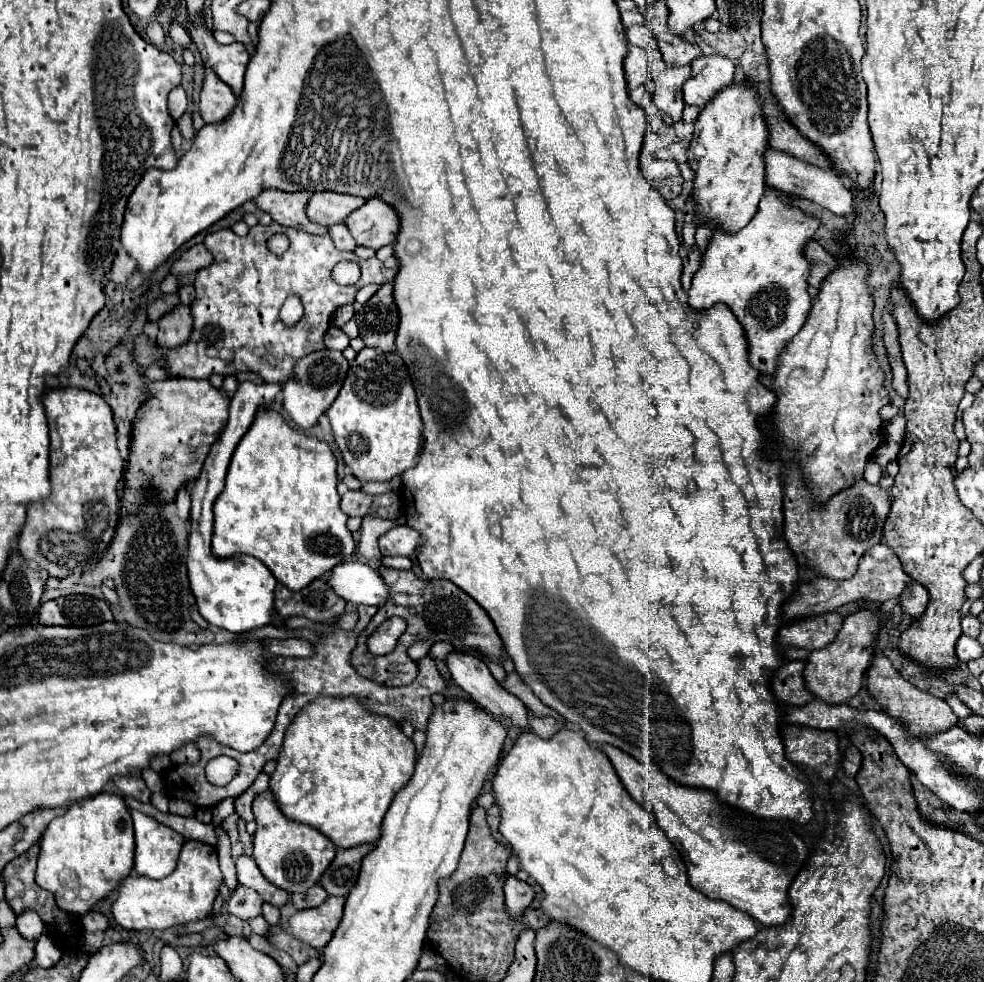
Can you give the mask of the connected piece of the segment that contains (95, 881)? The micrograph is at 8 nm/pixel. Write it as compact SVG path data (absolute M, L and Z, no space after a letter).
M99 792L89 800L75 804L77 808L67 808L67 812L47 826L41 836L41 854L37 864L37 884L53 892L57 906L75 916L89 912L97 900L109 896L125 876L133 870L133 824L131 814L117 794Z

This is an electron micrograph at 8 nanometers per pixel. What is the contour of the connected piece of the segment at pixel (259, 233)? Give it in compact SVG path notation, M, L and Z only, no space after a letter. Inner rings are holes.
M257 224L243 238L229 230L217 230L207 234L203 244L213 254L213 264L201 268L195 278L195 300L191 302L193 332L189 340L181 344L181 348L167 350L153 344L145 334L135 336L133 360L139 366L147 368L149 364L155 364L155 360L161 360L171 376L183 378L209 378L211 374L229 376L251 370L265 382L285 384L297 360L325 348L323 334L331 326L331 316L339 306L351 304L361 286L381 286L391 282L395 276L395 272L383 268L383 262L377 258L359 260L359 282L353 286L339 286L331 280L333 266L341 260L357 260L357 256L353 252L339 252L327 234L313 236L279 224ZM273 234L285 234L289 238L289 248L283 256L273 254L267 246L267 240ZM289 294L297 294L301 298L303 318L295 326L287 328L279 320L279 310ZM211 348L233 350L231 360L227 362L219 356L209 356Z

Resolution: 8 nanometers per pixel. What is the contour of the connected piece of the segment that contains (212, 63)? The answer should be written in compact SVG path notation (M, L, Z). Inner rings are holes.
M187 18L187 22L189 22L187 34L197 46L205 66L211 68L227 86L231 86L235 96L239 96L243 90L243 76L249 64L249 54L245 46L241 42L221 46L217 44L217 40L213 38L213 32L205 24L197 26L193 18Z

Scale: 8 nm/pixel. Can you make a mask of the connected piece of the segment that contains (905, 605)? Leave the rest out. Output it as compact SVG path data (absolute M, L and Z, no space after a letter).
M911 582L911 584L901 592L899 602L901 602L901 608L903 608L905 614L909 614L909 616L913 616L913 618L919 618L919 616L925 612L925 606L927 606L927 602L929 602L929 594L927 594L927 590L925 590L921 584Z

